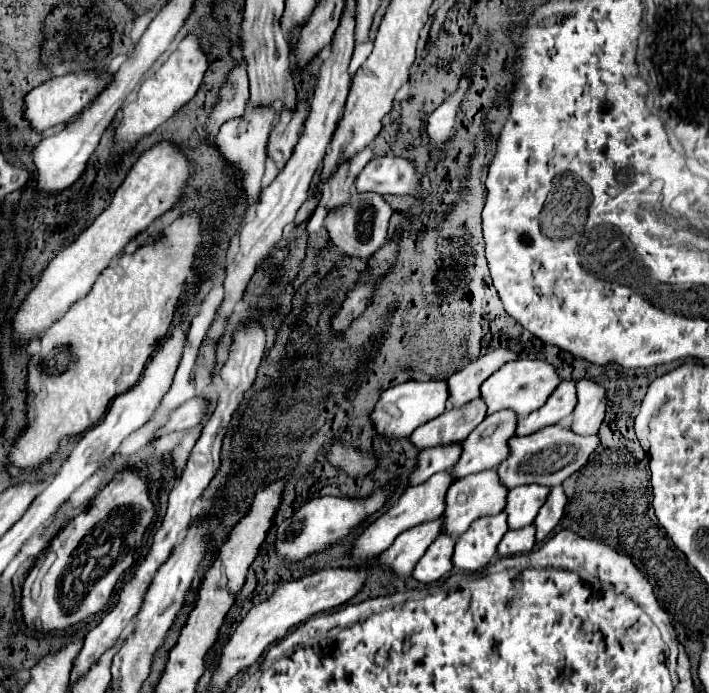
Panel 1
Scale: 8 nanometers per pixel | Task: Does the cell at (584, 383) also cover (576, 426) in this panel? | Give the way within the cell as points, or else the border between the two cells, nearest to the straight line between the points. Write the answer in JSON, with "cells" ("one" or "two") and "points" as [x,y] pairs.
{"cells":"one","points":[[577,425]]}

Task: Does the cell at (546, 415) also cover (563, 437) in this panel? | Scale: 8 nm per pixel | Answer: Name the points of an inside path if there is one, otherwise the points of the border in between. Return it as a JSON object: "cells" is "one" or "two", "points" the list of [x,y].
{"cells":"two","points":[[516,435],[526,436],[538,432],[539,430],[542,430],[544,427],[547,426],[552,426],[558,423],[567,423]]}

